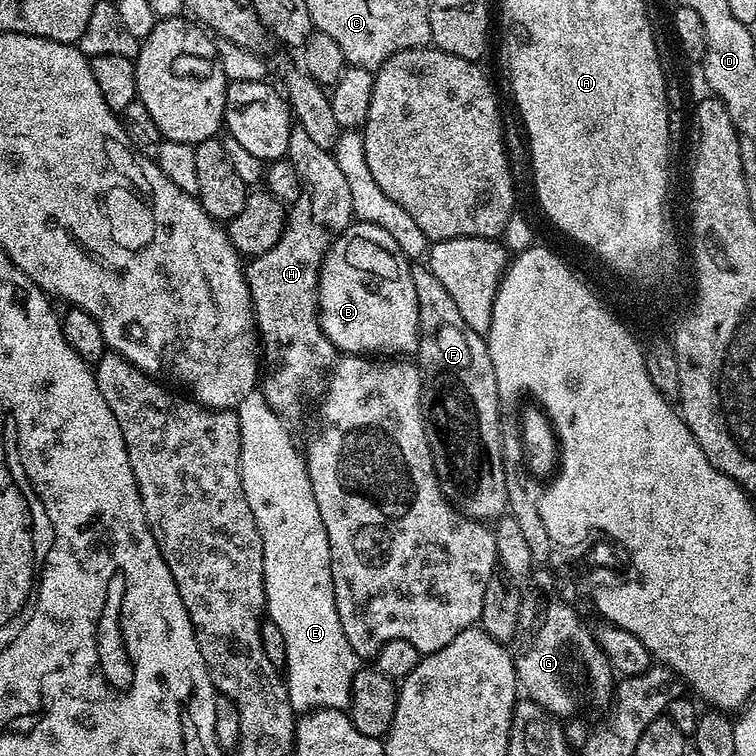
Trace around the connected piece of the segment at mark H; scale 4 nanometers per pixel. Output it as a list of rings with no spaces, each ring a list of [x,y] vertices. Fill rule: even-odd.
[[[293,123],[290,130],[286,158],[297,171],[300,193],[287,209],[287,220],[280,241],[261,256],[251,257],[246,264],[246,275],[252,299],[252,315],[262,345],[262,391],[268,405],[285,421],[293,422],[304,412],[304,395],[308,387],[331,369],[338,356],[338,350],[320,328],[320,267],[330,246],[353,223],[354,215],[350,185],[346,183],[335,155],[329,149],[310,142],[310,134],[306,134],[306,130],[302,130],[298,123]]]

